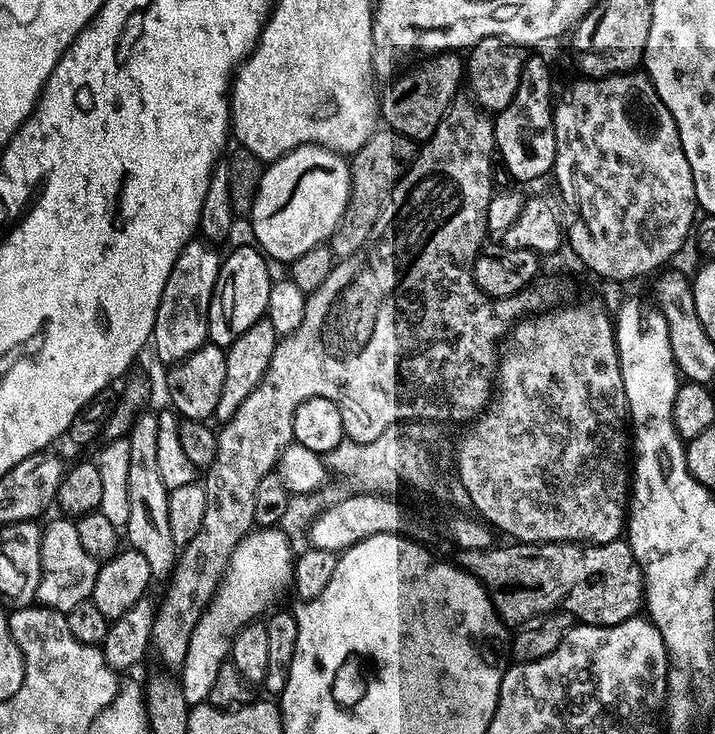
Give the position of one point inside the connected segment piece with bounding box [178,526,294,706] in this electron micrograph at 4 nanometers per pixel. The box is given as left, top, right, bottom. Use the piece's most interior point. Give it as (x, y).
(261, 565)

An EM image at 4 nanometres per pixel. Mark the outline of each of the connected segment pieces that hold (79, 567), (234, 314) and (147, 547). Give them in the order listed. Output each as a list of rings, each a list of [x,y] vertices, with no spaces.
[[[71,519],[52,520],[42,528],[40,547],[40,581],[36,600],[45,608],[68,613],[78,606],[78,602],[92,599],[94,582],[98,578],[101,561],[92,557],[82,546],[78,530]]]
[[[249,244],[234,249],[229,256],[225,255],[221,259],[216,289],[210,302],[208,339],[225,350],[242,334],[246,334],[246,330],[250,330],[250,326],[265,319],[268,311],[274,276],[268,273],[269,261],[264,253],[260,251],[259,247]]]
[[[144,410],[137,415],[127,439],[130,442],[130,474],[126,477],[126,490],[130,496],[130,518],[126,535],[131,551],[142,554],[150,562],[153,577],[166,576],[178,560],[178,545],[170,535],[168,493],[170,489],[158,475],[158,422],[156,412]]]

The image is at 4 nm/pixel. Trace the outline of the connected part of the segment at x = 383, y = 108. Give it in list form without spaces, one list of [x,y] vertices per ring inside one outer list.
[[[455,52],[432,54],[421,60],[424,61],[417,68],[391,81],[393,84],[384,92],[384,101],[382,98],[378,104],[379,115],[387,127],[417,142],[429,140],[434,134],[465,79],[465,61]]]

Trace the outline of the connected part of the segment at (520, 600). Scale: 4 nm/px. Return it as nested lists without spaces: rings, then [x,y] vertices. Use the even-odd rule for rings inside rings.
[[[627,539],[611,540],[605,544],[565,542],[562,544],[522,544],[508,542],[505,548],[463,550],[459,553],[459,567],[479,578],[492,597],[492,604],[509,625],[519,626],[524,621],[555,612],[569,612],[581,624],[617,624],[626,622],[645,607],[644,569],[634,558]]]

